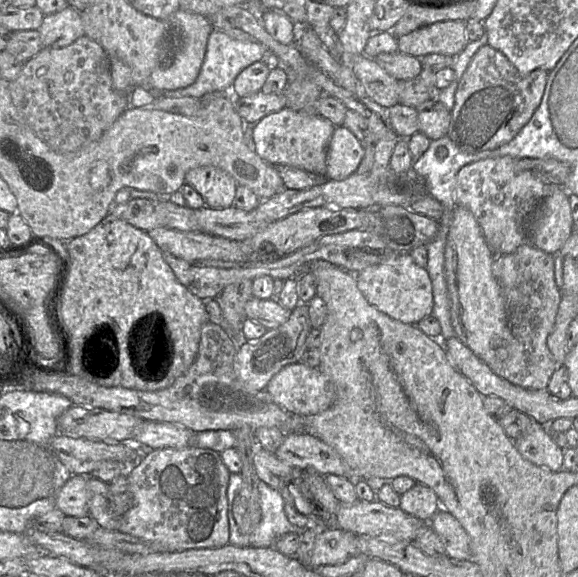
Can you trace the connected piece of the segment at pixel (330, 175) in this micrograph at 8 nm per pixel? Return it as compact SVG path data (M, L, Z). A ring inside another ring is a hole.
M346 127L335 128L327 150L325 179L344 180L355 173L365 155L365 148Z

